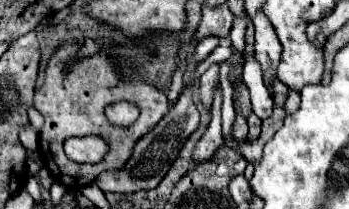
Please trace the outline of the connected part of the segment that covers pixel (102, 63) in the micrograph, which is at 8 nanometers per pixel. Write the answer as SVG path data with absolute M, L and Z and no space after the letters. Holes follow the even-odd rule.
M65 45L53 55L53 59L49 61L49 67L45 71L45 85L41 87L39 95L33 97L33 107L45 117L45 125L39 131L39 155L45 163L45 167L49 169L49 173L53 175L53 179L59 181L61 185L65 185L67 189L81 189L81 185L89 185L95 179L95 175L99 175L101 171L115 171L119 167L125 167L135 143L147 131L151 131L169 109L165 93L161 93L141 81L129 81L129 83L121 81L111 59L105 57L103 53L97 53L83 61L77 61L69 73L63 73L65 63L75 55L77 49L79 49L79 45ZM119 99L137 103L137 107L141 109L139 119L127 129L111 127L103 115L105 105L115 103ZM85 135L103 137L103 141L109 145L109 151L103 157L103 161L99 161L95 165L89 165L89 163L81 165L81 163L71 161L65 155L65 151L63 151L65 139L85 137ZM61 171L67 177L61 177Z

